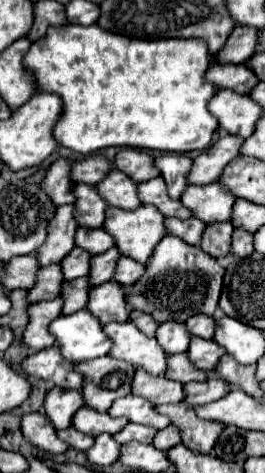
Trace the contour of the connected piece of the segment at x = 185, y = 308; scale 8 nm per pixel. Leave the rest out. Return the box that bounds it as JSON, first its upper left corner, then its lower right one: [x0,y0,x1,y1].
[127,235,225,323]

